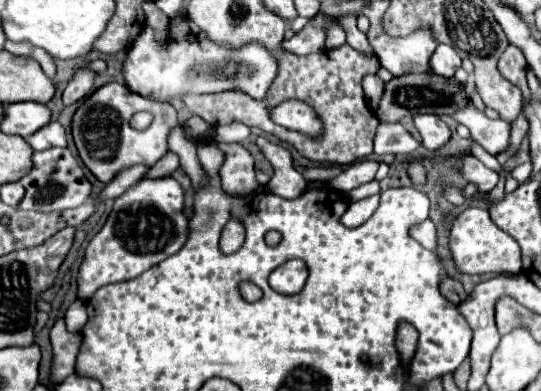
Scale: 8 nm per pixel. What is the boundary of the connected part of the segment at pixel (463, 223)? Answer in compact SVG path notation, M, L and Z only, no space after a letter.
M466 208L452 224L448 238L450 254L460 274L484 274L486 270L516 270L522 266L520 246L512 236L492 224L484 208Z

